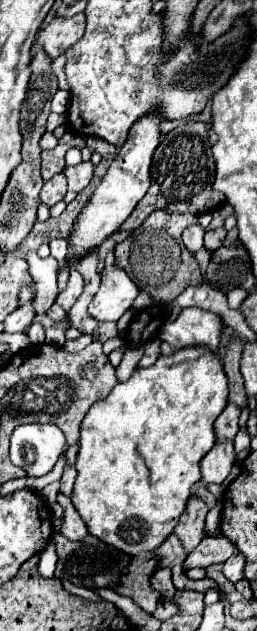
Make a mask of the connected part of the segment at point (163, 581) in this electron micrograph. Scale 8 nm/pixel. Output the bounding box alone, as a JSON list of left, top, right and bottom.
[151,569,175,599]

